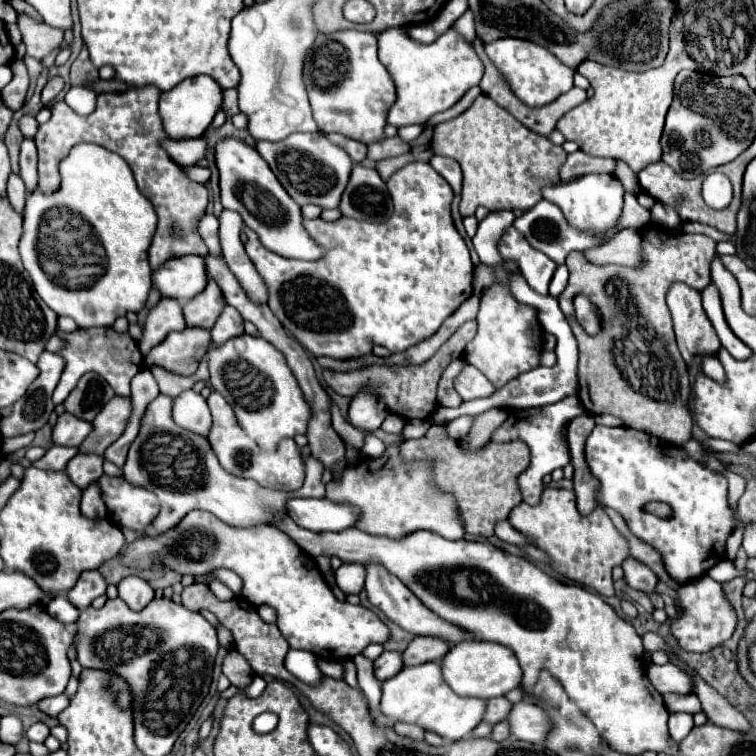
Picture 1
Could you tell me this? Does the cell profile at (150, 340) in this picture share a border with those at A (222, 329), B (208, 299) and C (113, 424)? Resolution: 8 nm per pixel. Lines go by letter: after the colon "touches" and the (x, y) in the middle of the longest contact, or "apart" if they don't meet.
A: apart
B: touches (182, 316)
C: apart

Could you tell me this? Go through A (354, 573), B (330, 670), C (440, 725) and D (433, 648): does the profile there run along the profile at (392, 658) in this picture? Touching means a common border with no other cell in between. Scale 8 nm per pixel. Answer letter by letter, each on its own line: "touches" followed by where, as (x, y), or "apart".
A: apart
B: apart
C: touches (393, 675)
D: touches (401, 659)

